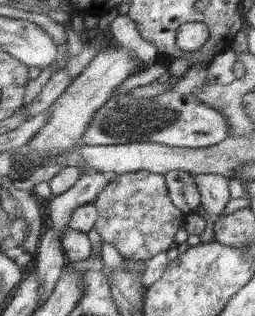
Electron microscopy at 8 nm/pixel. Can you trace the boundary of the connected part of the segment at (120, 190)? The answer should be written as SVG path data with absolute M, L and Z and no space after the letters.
M151 171L117 174L112 182L98 192L93 204L99 216L95 229L102 242L108 242L119 251L120 256L136 261L146 261L174 243L174 235L183 227L186 217L170 201L165 177Z

